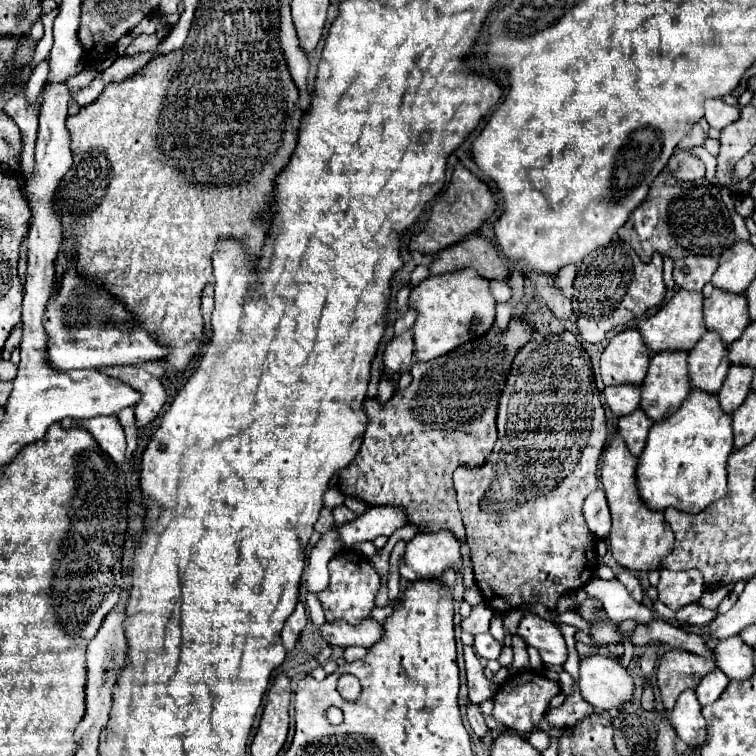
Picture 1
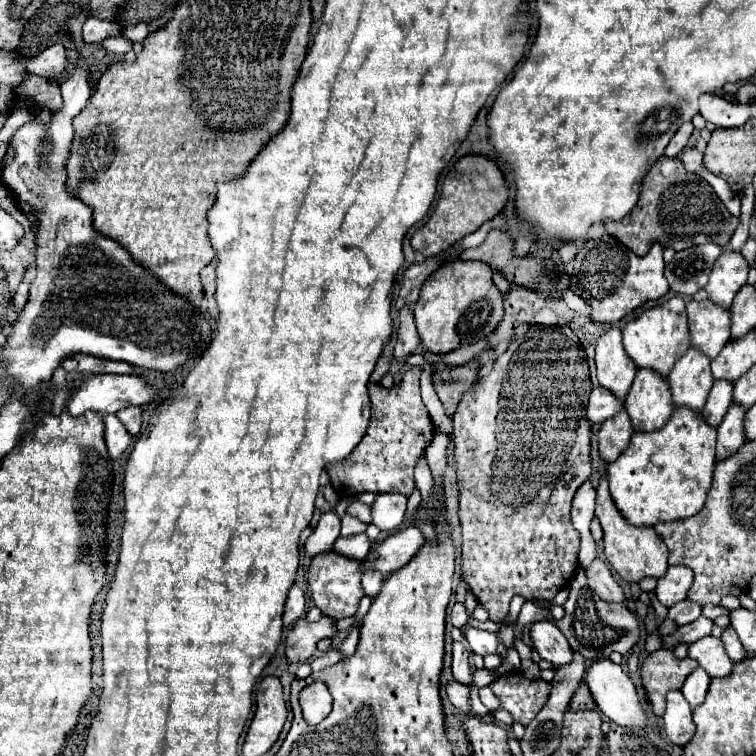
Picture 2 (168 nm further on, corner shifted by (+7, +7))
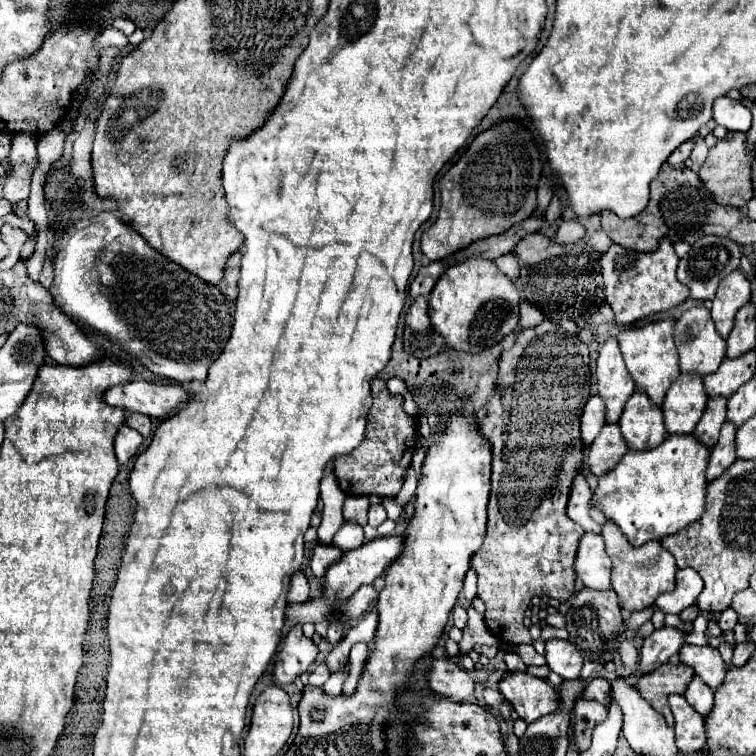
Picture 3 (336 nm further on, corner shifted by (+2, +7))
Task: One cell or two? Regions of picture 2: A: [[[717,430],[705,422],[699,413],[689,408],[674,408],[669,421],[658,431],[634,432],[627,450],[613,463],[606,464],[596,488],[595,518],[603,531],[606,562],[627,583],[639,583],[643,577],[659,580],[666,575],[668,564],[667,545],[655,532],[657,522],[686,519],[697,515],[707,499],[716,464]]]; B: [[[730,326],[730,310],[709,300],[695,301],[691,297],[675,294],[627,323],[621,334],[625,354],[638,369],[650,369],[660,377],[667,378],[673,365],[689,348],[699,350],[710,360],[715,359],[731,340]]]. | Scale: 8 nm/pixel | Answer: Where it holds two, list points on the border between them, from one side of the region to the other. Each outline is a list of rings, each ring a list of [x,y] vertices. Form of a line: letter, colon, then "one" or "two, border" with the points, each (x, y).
A: two, border (605, 473), (609, 495), (618, 511), (636, 526), (644, 525), (653, 528)
B: two, border (687, 298), (685, 300), (685, 312), (690, 347)

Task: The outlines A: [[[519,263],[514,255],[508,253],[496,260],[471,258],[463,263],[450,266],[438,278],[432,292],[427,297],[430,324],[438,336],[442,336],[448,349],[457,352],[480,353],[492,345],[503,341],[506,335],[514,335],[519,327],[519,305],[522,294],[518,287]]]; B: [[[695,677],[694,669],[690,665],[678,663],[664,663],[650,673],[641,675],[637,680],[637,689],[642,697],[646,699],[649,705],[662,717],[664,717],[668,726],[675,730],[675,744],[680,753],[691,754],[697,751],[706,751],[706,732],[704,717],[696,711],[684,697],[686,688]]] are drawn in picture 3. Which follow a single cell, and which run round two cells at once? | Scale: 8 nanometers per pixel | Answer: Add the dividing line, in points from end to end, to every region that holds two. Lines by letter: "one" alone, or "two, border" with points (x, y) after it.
A: two, border (494, 260), (493, 263), (511, 281), (517, 283)
B: two, border (683, 694), (673, 693), (668, 698), (668, 706), (674, 720), (673, 726)

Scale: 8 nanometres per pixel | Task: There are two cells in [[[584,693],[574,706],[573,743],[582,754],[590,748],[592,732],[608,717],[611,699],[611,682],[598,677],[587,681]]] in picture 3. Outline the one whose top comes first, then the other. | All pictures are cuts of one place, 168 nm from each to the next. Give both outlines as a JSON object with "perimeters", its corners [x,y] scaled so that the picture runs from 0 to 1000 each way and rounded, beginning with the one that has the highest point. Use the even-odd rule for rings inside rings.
{"perimeters":[[[[791,896],[776,901],[774,911],[771,911],[769,922],[778,927],[790,927],[791,931],[799,933],[806,937],[811,927],[808,925],[808,902],[800,897]]],[[[766,922],[759,934],[759,972],[758,983],[770,997],[780,989],[783,968],[787,962],[804,948],[806,937],[791,931],[790,927],[772,926]]]]}

